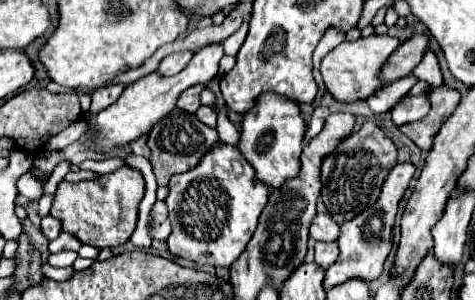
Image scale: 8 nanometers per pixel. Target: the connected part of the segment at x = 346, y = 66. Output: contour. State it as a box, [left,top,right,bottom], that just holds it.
[320,34,400,102]

